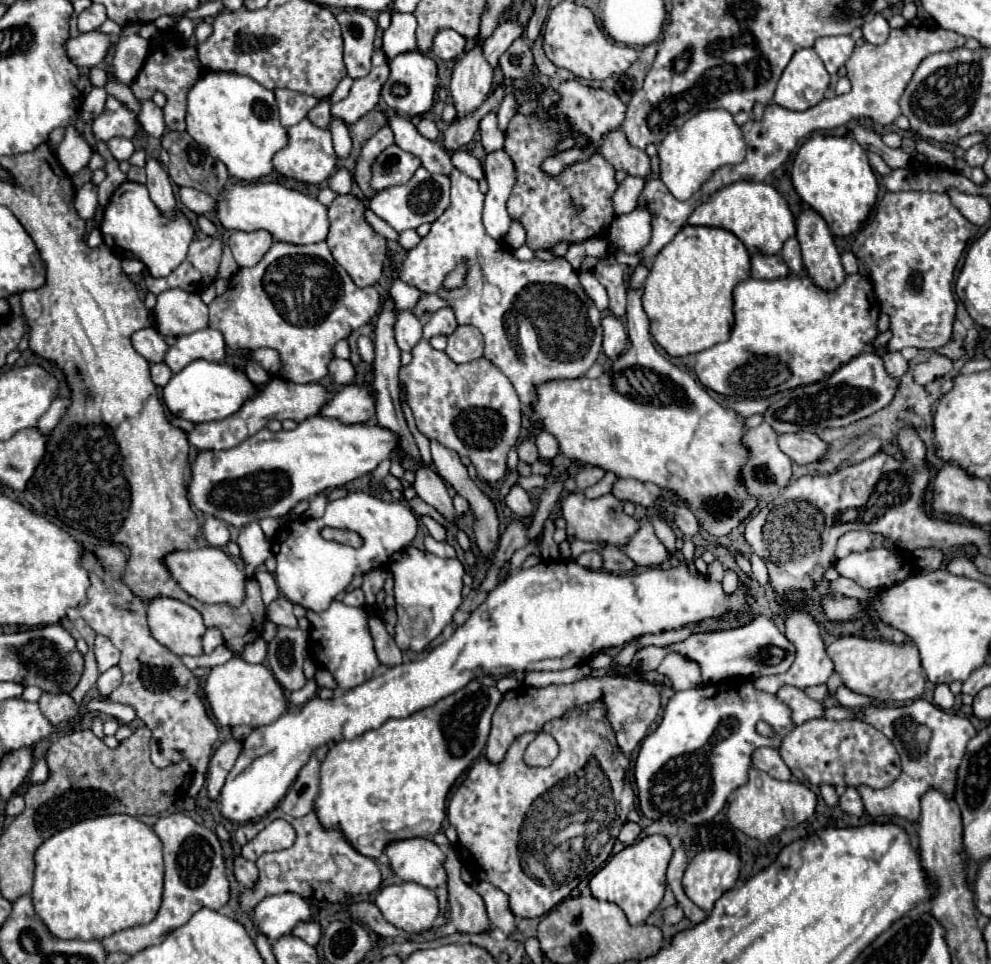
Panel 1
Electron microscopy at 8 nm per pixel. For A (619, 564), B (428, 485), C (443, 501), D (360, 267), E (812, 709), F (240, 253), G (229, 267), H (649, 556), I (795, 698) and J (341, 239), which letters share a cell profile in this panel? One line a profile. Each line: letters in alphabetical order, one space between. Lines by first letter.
A
B C
D J
E I
F
G
H

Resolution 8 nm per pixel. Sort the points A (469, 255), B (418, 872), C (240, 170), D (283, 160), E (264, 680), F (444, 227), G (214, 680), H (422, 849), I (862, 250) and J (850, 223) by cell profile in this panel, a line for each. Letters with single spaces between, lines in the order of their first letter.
A F
B H
C
D
E G
I
J

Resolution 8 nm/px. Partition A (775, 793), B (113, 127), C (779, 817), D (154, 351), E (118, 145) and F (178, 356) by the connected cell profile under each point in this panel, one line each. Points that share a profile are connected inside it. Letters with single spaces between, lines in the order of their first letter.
A C
B
D
E
F

